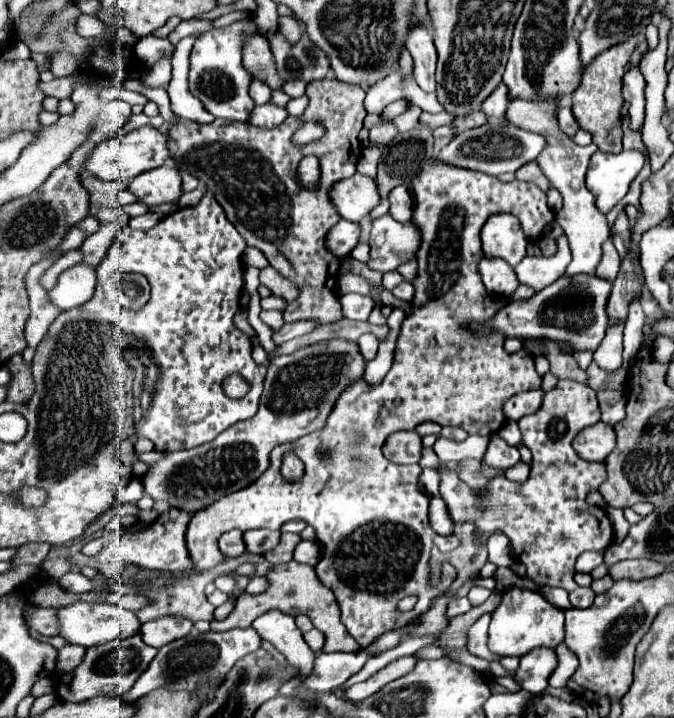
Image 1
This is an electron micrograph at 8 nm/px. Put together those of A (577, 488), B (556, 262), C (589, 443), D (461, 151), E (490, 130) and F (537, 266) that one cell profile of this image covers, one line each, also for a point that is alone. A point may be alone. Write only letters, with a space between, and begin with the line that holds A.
A
B F
C
D E

